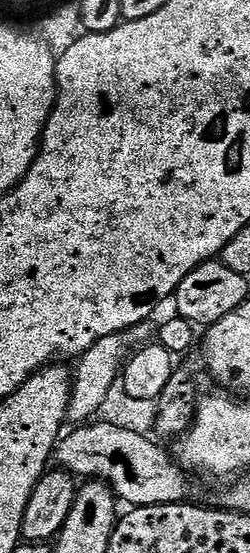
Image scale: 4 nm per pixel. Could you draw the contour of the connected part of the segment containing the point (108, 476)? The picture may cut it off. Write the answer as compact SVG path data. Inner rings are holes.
M100 420L79 425L71 434L69 431L59 438L52 458L61 469L82 480L105 482L130 508L163 506L189 499L191 475L171 451L169 454L164 447L157 446L152 439L145 438L138 430L98 421Z

